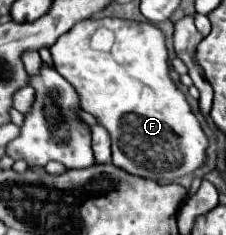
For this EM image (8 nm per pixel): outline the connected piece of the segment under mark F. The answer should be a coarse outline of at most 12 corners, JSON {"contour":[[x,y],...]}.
{"contour":[[75,23],[55,69],[113,165],[171,183],[209,139],[161,29]]}

